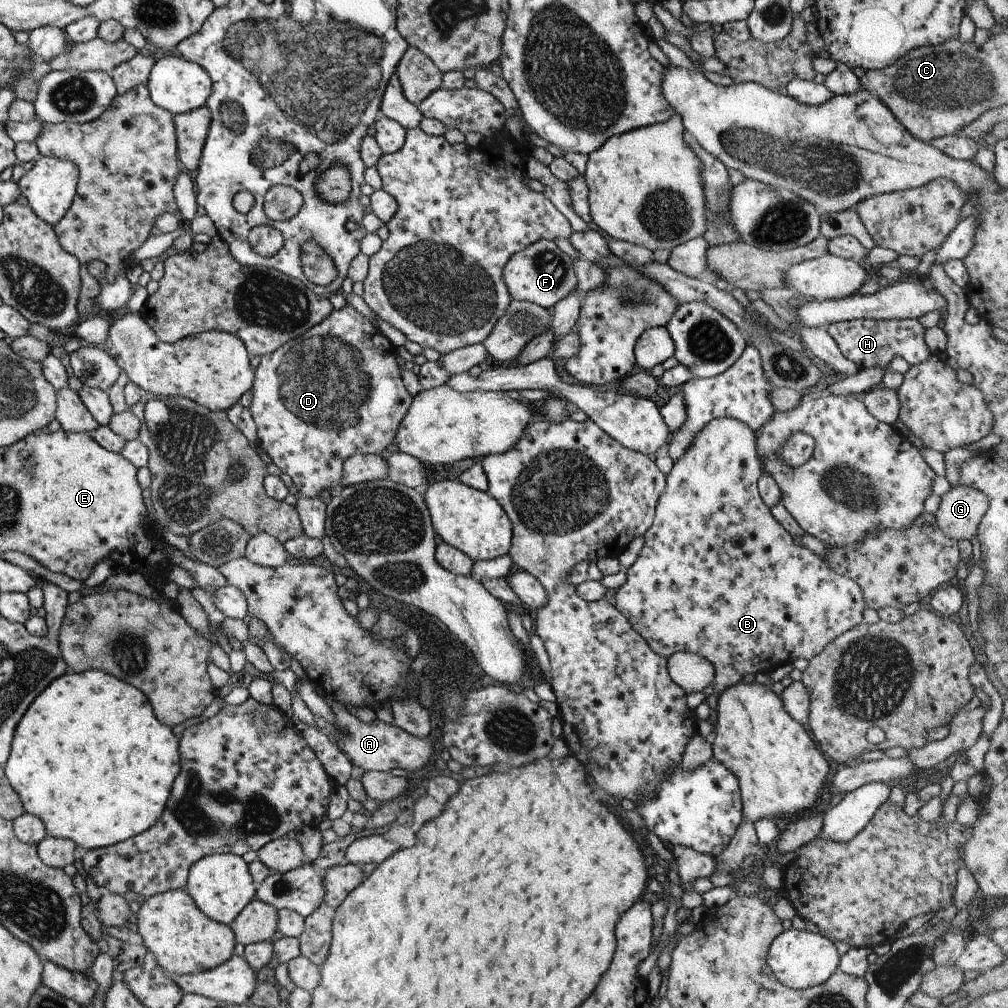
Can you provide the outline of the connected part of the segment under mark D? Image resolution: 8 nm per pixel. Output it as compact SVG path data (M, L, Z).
M345 304L345 306L339 308L339 310L332 309L329 316L325 316L322 322L319 322L316 326L305 331L302 336L290 339L269 355L261 356L261 362L259 362L259 365L254 370L254 382L250 389L253 398L251 398L251 405L248 407L248 411L257 428L256 443L258 447L265 452L269 459L271 459L271 463L274 464L281 473L289 476L293 483L293 493L297 493L299 496L303 496L303 498L316 499L321 499L322 490L327 490L333 494L340 488L339 480L342 474L342 465L348 457L357 455L358 453L381 455L392 450L397 428L412 402L412 396L406 392L402 384L400 371L395 362L395 350L396 348L385 336L380 334L377 327L373 327L367 318L363 318L353 306Z

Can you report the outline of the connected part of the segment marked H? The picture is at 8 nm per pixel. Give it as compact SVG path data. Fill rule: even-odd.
M917 319L901 320L850 320L834 322L827 327L827 332L835 341L841 354L859 368L881 366L886 368L892 358L901 357L910 366L925 362L930 355L923 341L925 329Z

